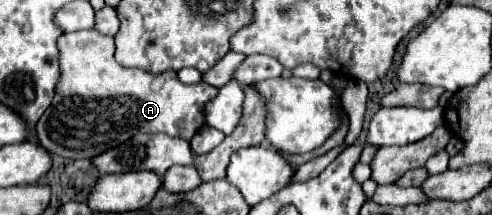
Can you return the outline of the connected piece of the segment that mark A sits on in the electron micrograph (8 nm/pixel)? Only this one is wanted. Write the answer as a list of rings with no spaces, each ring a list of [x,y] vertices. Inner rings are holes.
[[[81,30],[69,32],[59,38],[59,64],[61,64],[61,80],[55,90],[53,104],[45,110],[41,120],[37,122],[37,138],[45,150],[51,154],[59,154],[63,158],[95,158],[105,150],[119,146],[123,140],[133,138],[137,132],[145,134],[169,134],[191,140],[193,134],[205,124],[205,106],[211,98],[217,96],[217,88],[207,82],[199,84],[183,84],[177,78],[177,72],[161,72],[149,74],[141,68],[125,68],[113,58],[115,42],[113,36],[105,36],[97,30]]]

